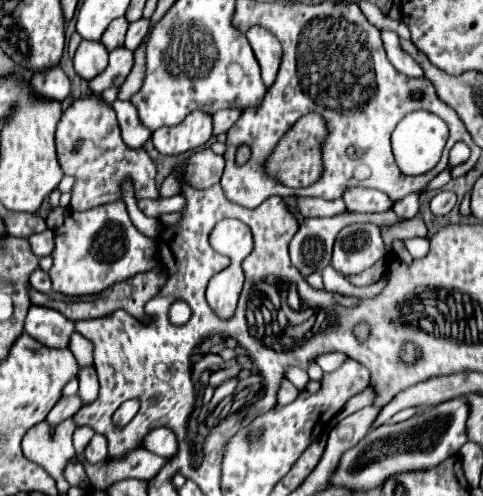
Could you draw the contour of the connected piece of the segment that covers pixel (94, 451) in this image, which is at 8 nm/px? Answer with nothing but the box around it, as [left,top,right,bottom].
[85,434,107,464]

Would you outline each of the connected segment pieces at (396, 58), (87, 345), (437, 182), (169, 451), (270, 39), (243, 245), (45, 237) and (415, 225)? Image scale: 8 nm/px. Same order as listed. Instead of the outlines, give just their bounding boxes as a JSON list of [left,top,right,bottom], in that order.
[[381,30,423,76],[69,332,93,368],[425,170,451,192],[143,428,177,458],[247,26,281,86],[213,220,253,262],[29,230,55,258],[381,216,429,252]]

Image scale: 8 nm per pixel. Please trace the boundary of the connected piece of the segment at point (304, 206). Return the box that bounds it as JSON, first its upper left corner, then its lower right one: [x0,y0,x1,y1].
[297,198,345,218]

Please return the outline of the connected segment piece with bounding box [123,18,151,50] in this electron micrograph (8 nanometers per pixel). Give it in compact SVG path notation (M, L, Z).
M139 18L137 22L133 22L131 26L129 26L129 32L127 32L127 38L125 38L125 48L129 46L131 50L135 50L141 42L143 42L143 38L145 38L145 34L147 34L147 30L149 30L149 24L151 24L151 20L147 20L147 18Z

